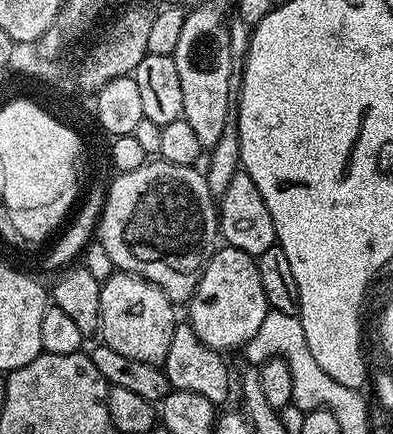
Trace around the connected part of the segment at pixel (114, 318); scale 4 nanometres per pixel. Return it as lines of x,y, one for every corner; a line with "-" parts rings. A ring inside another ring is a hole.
116,271
115,276
100,283
101,314
99,332
102,343
125,358
137,358
137,362
162,365
169,354
169,342
173,342
173,330
177,323
176,305
157,286
130,272

